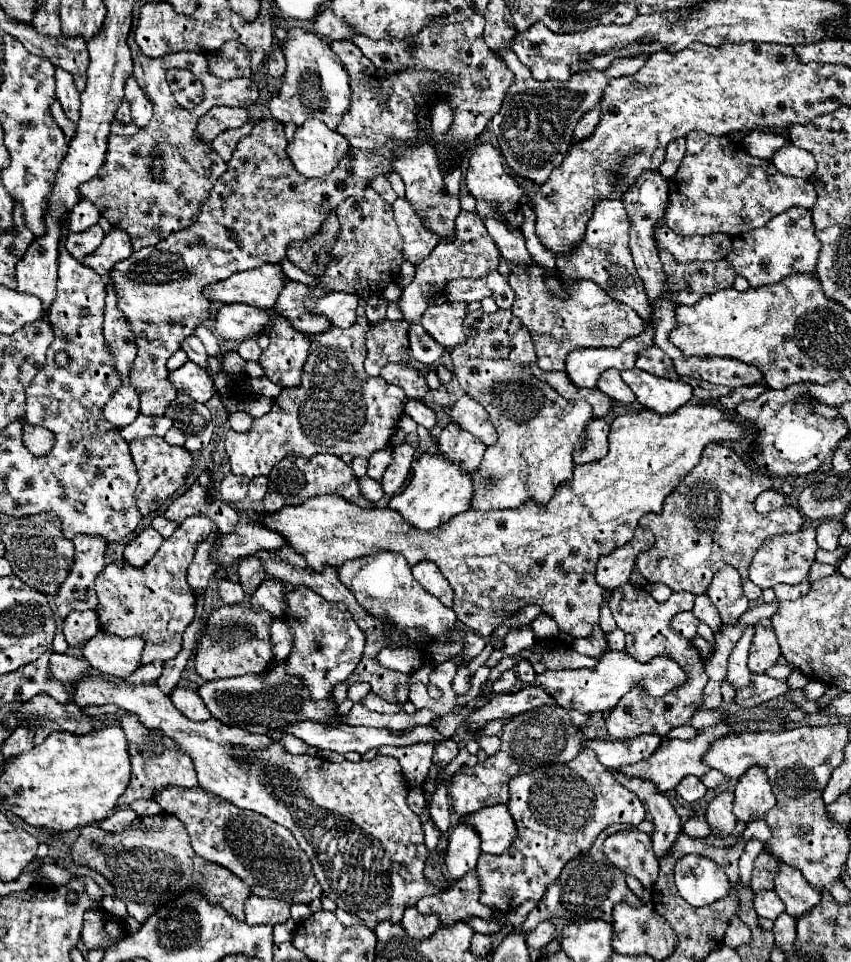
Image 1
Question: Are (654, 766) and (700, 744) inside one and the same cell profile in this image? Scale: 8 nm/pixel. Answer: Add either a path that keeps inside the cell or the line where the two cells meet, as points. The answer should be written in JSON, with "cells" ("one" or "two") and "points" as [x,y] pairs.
{"cells":"one","points":[[676,753]]}

